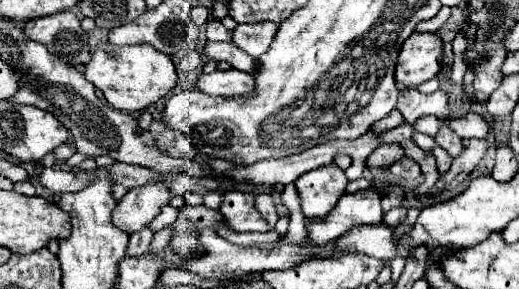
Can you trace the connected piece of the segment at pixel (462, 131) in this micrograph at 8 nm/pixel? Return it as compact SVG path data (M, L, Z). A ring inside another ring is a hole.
M468 114L464 120L450 120L450 128L460 138L484 138L488 124L478 114Z

